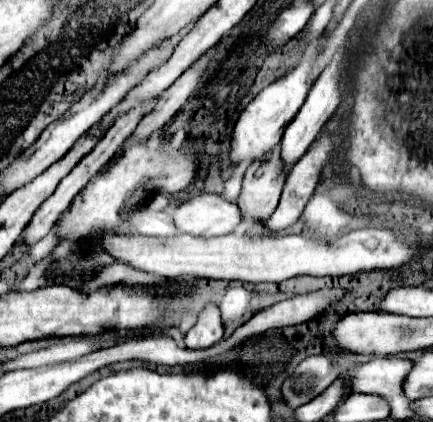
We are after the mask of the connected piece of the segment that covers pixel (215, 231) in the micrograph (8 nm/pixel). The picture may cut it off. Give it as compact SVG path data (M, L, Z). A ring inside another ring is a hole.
M200 194L184 202L174 212L176 228L182 234L212 238L226 236L236 230L244 220L236 202L222 198L220 194Z

